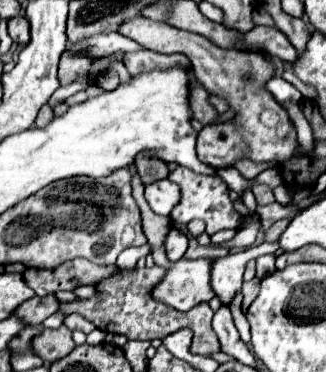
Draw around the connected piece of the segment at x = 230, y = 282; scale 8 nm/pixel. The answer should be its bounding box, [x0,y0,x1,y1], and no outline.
[212,242,278,304]

